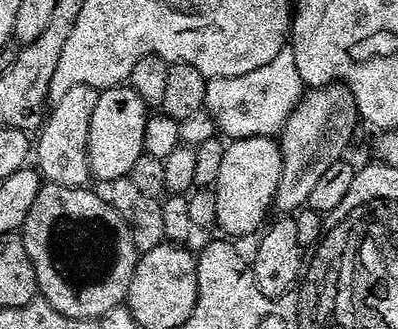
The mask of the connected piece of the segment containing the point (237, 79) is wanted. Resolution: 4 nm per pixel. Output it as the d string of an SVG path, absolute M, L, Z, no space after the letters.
M290 45L280 49L274 60L263 64L262 68L255 68L241 76L211 78L207 84L206 110L215 120L218 131L231 140L270 137L280 133L303 93L303 83Z

